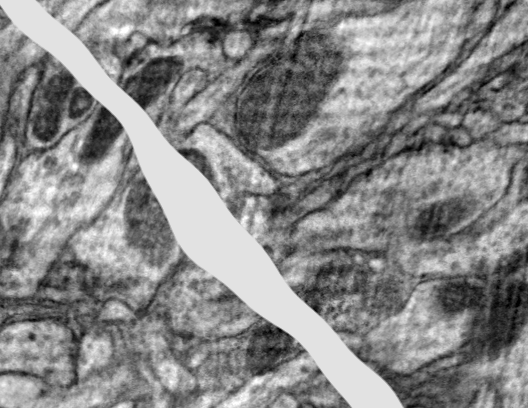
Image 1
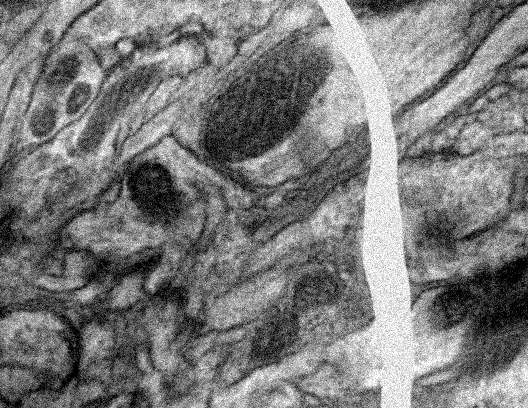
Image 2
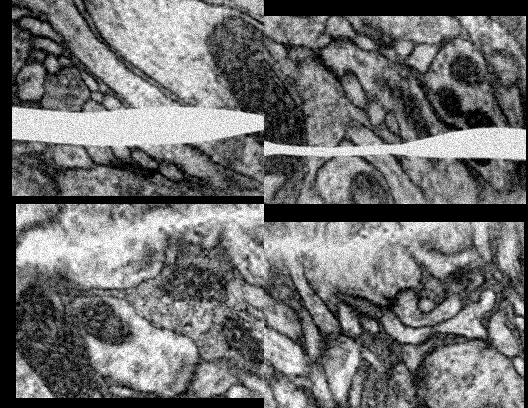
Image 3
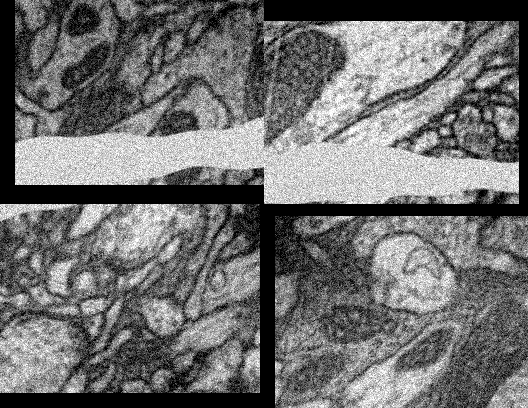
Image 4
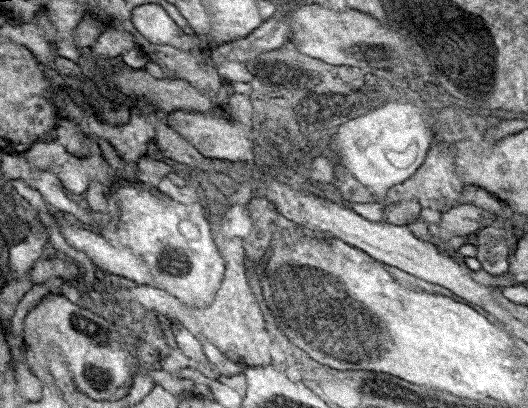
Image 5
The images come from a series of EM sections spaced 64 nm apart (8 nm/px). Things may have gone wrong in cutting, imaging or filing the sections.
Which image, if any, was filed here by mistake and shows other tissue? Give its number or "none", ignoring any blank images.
none

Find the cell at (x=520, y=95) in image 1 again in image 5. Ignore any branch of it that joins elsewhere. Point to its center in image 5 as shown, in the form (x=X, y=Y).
(x=495, y=241)

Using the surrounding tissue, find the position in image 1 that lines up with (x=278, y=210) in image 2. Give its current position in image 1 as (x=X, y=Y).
(x=300, y=198)

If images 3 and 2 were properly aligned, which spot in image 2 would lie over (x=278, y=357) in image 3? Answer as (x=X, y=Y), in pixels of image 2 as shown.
(x=229, y=318)

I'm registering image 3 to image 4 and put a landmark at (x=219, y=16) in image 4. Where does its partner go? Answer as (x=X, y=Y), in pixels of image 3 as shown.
(x=330, y=64)

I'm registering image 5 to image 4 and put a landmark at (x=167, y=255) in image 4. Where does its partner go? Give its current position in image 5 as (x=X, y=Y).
(x=162, y=181)

